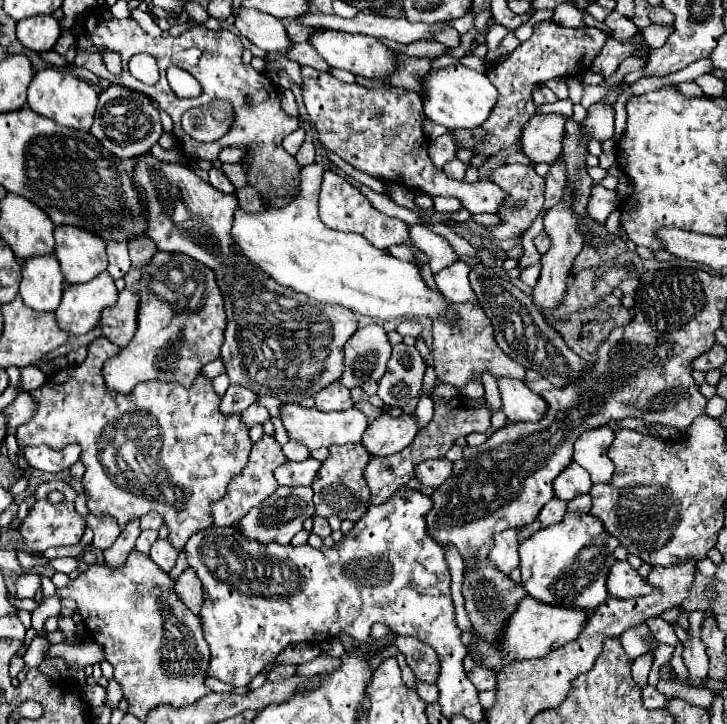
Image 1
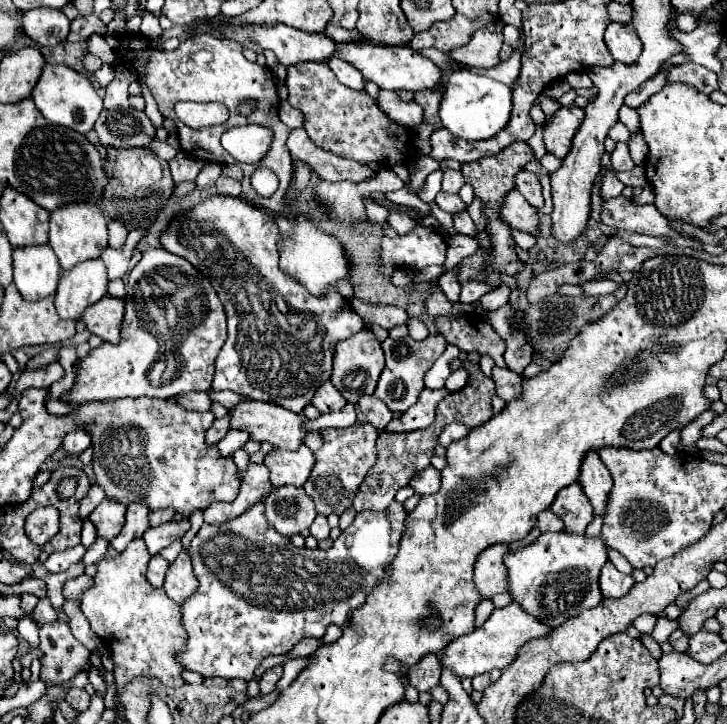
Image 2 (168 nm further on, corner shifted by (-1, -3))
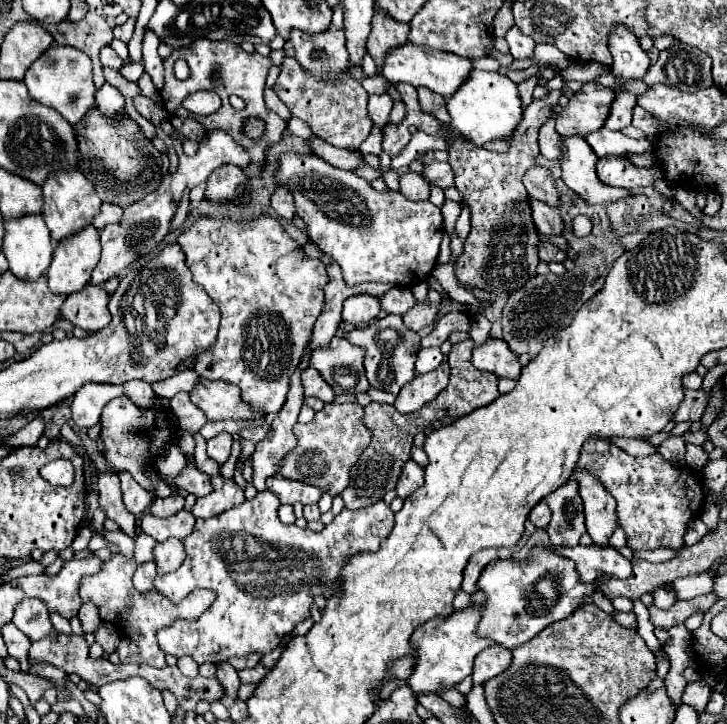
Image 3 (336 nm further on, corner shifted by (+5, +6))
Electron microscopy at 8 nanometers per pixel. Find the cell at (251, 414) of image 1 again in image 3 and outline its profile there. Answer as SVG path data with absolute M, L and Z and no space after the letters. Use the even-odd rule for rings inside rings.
M220 432L218 436L214 436L206 442L208 444L208 456L212 460L216 460L218 464L224 464L230 458L232 442L234 442L234 438L228 432Z

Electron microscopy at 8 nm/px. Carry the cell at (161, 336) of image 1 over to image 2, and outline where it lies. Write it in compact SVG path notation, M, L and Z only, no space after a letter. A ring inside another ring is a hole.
M204 281L202 287L208 295L208 313L206 313L206 319L202 319L202 331L200 331L202 335L190 335L190 339L186 337L186 343L180 345L180 351L176 353L176 357L168 357L168 353L162 353L158 339L142 327L142 319L136 315L134 307L128 307L128 299L126 299L122 341L118 345L102 343L98 349L92 349L78 363L80 365L78 383L62 395L62 401L74 401L82 405L88 401L110 401L110 399L124 399L124 397L136 399L142 395L168 399L180 393L208 391L214 375L214 359L226 341L226 315L212 285Z

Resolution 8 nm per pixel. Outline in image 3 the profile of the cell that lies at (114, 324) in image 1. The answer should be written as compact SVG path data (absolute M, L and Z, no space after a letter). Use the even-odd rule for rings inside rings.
M88 284L88 288L82 288L82 292L74 292L66 298L60 308L60 316L74 326L96 332L110 324L108 298L110 296L102 286Z

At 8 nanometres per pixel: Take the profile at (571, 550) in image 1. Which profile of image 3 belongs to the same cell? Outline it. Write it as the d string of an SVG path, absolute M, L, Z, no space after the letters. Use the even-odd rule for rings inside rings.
M538 548L526 562L494 560L482 572L478 588L486 594L478 636L496 642L508 650L532 640L548 624L568 618L578 606L594 594L594 584L582 584L568 558L560 558L546 548Z

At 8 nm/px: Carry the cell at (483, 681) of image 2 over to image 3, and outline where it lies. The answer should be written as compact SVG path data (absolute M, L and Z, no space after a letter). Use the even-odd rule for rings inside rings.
M490 646L486 648L482 654L476 656L474 660L474 684L484 684L486 680L498 676L500 672L504 672L512 662L512 652L502 648L502 646Z

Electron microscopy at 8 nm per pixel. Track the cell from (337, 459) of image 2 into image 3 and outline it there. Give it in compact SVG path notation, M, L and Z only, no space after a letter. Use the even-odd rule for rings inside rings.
M332 402L326 404L324 410L316 412L312 422L308 424L296 422L292 432L298 444L282 458L278 474L318 486L330 496L338 496L348 486L350 468L356 464L358 456L370 442L370 430L362 424L362 414L364 410L358 402L344 402L344 404Z

